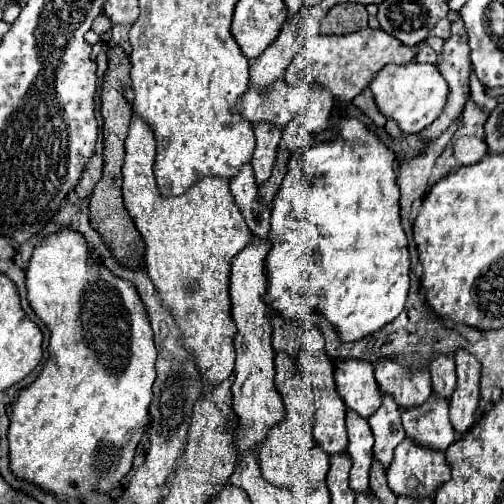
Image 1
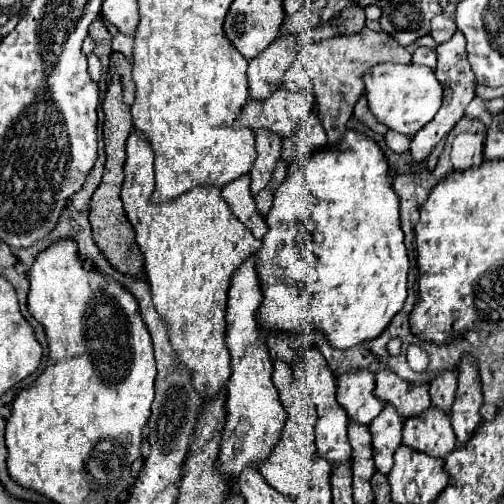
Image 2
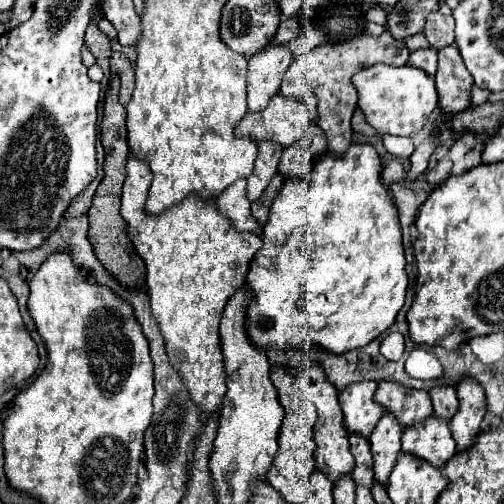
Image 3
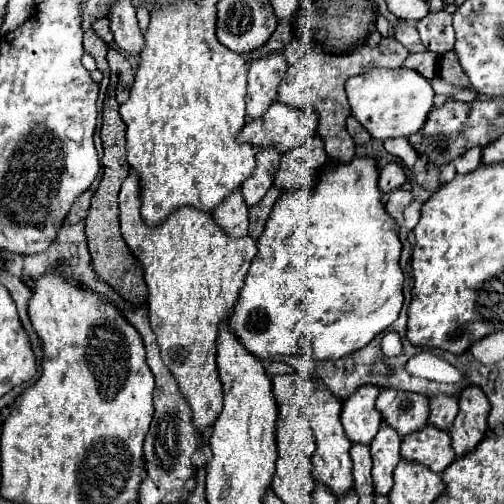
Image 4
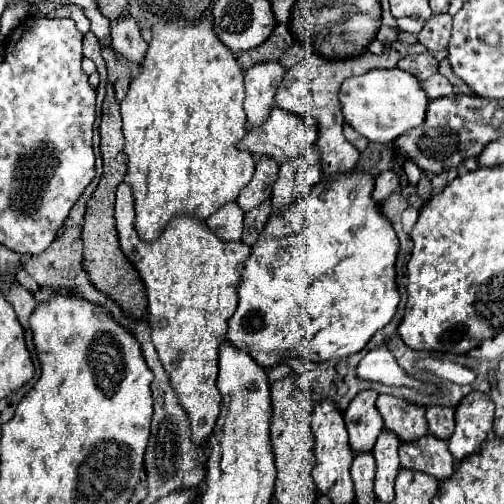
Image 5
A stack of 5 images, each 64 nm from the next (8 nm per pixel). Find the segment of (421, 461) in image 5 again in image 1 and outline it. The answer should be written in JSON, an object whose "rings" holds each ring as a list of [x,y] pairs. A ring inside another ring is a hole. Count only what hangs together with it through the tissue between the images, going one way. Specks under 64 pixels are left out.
{"rings":[[[432,396],[422,406],[402,412],[402,424],[406,436],[422,448],[444,452],[450,444],[456,442],[456,432],[448,420],[446,400]]]}

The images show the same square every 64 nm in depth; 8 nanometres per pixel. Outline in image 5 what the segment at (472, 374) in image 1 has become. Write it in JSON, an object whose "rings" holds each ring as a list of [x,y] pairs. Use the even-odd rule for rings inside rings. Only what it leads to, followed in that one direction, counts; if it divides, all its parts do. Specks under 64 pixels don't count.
{"rings":[[[470,392],[456,410],[456,428],[448,440],[448,448],[456,462],[480,452],[494,420],[494,404],[482,392]]]}

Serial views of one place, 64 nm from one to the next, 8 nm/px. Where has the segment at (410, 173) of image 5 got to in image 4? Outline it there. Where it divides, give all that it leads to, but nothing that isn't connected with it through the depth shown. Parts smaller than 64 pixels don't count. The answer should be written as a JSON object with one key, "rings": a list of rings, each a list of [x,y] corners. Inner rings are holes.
{"rings":[[[390,138],[390,140],[384,142],[384,148],[386,148],[390,154],[394,154],[396,158],[400,158],[402,164],[404,164],[408,170],[414,168],[414,164],[416,164],[416,160],[418,160],[418,154],[412,150],[412,146],[408,144],[406,138]]]}

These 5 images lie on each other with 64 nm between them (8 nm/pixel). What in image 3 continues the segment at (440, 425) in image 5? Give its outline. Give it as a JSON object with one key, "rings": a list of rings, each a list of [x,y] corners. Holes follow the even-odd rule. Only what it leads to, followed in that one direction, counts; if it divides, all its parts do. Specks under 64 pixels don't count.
{"rings":[[[454,386],[432,388],[430,398],[432,398],[432,404],[434,404],[436,418],[452,420],[452,416],[458,412],[458,398],[456,398],[456,388]]]}

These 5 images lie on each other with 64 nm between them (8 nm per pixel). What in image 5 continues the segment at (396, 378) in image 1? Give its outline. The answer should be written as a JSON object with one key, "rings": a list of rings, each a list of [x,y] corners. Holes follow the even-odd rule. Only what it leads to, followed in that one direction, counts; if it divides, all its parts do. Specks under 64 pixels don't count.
{"rings":[[[388,394],[378,396],[376,408],[384,418],[384,428],[394,432],[400,442],[416,442],[416,438],[428,434],[424,408],[408,404],[402,398],[394,398]]]}

